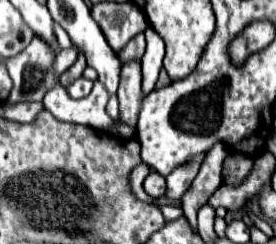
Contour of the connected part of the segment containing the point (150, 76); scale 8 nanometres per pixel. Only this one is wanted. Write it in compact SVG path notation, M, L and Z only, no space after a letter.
M148 27L144 35L146 35L146 53L142 57L142 87L144 87L144 95L148 95L154 89L154 83L162 69L164 41L152 27Z

